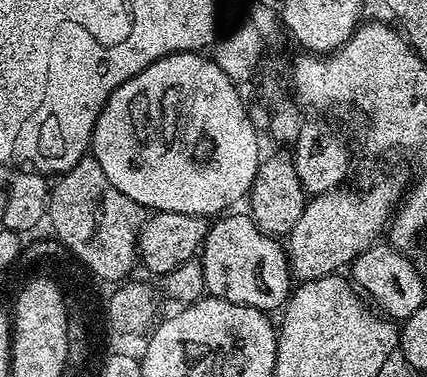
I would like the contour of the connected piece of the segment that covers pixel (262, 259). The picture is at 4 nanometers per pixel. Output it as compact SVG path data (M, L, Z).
M246 212L223 217L208 228L201 250L201 264L206 292L229 303L279 311L291 296L293 278L287 263L286 248L270 233L261 232Z

